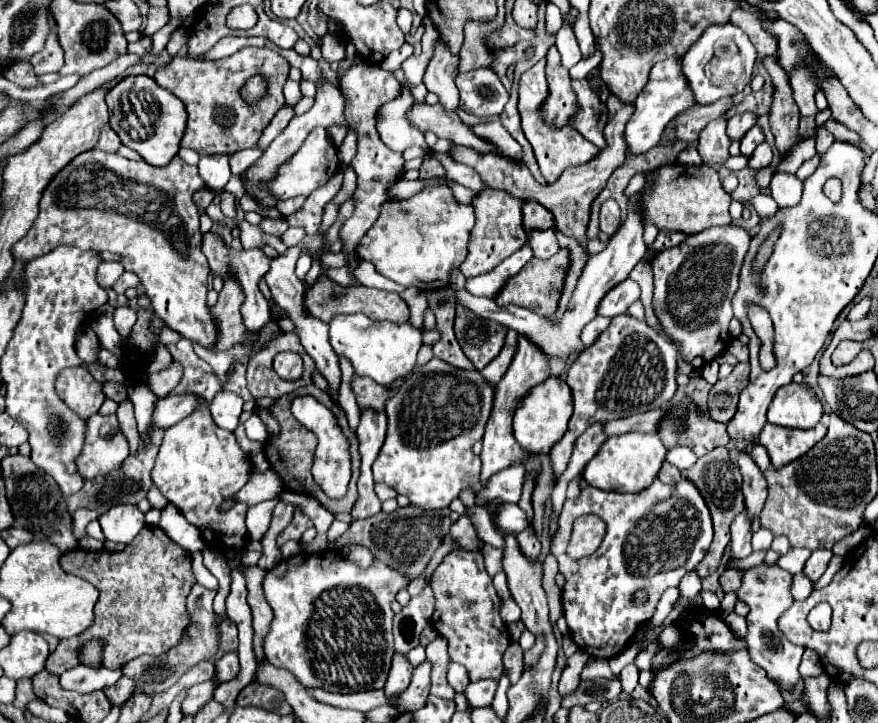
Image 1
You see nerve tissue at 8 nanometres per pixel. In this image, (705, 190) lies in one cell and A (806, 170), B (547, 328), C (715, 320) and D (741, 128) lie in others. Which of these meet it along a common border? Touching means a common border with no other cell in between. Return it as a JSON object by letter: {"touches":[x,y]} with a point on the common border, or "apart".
{"A":"apart","B":{"touches":[643,202]},"C":{"touches":[709,227]},"D":"apart"}

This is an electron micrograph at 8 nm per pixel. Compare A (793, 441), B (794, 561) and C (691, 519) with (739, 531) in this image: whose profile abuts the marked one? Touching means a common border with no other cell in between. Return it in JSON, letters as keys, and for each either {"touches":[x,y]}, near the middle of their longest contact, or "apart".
{"A":"apart","B":"apart","C":"apart"}

